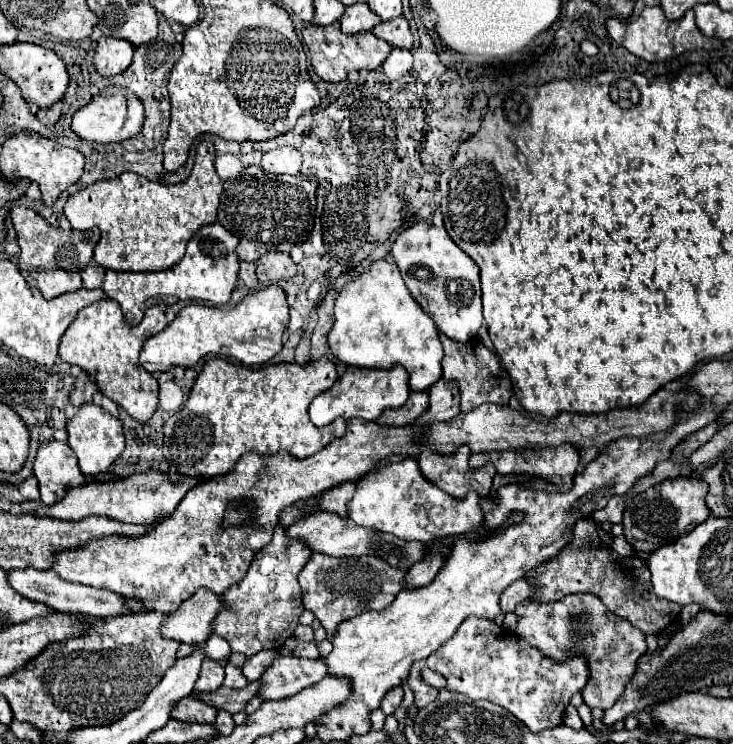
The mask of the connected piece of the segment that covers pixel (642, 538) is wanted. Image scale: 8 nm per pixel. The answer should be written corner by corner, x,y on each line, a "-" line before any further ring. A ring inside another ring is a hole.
678,476
664,480
646,492
634,496
634,500
624,510
624,536
634,546
634,550
654,552
664,544
672,544
678,538
690,534
698,524
706,522
712,514
706,506
708,486
700,478

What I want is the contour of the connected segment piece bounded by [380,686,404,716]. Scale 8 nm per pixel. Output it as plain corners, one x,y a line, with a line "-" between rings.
398,686
398,688
390,690
390,694
386,694
386,698
382,700
380,710
382,710
386,716
390,716
390,714
396,712
396,708
402,704
402,700
404,700
404,690

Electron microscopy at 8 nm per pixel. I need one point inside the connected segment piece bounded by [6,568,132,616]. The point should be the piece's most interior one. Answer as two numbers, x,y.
42,586

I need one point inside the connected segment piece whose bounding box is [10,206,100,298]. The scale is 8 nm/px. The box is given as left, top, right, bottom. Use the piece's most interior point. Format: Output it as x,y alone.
51,259

